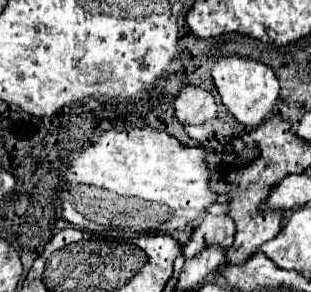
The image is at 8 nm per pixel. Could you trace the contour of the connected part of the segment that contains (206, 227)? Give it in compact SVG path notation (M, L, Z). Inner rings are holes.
M206 215L202 223L194 229L190 241L184 245L182 255L190 259L210 243L220 243L224 249L228 249L234 243L234 233L236 233L236 227L230 217Z

